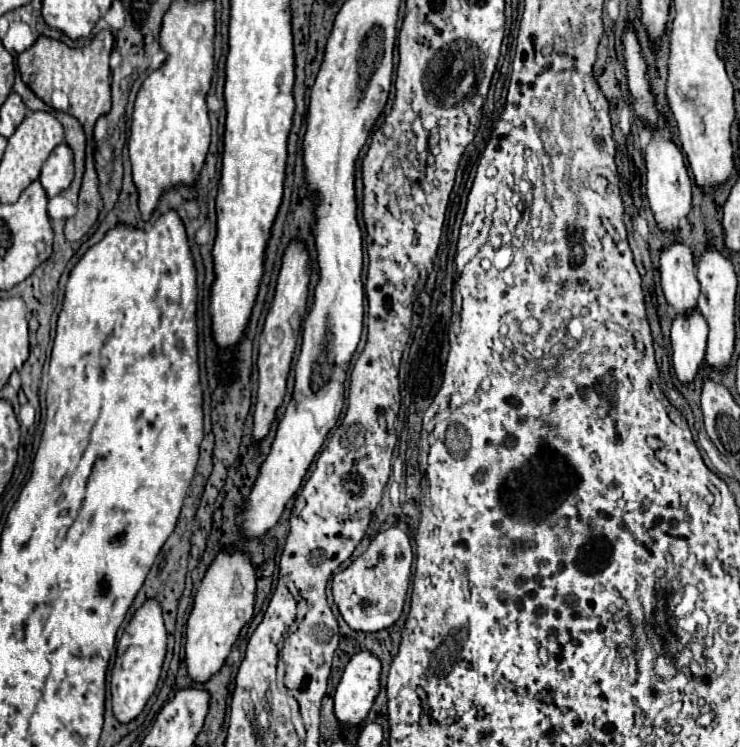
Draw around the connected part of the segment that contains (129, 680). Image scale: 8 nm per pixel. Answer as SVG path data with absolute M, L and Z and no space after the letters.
M148 599L132 615L116 649L116 661L114 661L112 679L110 679L110 693L112 693L112 709L120 723L128 723L142 713L146 701L150 699L150 695L154 693L158 685L164 655L166 655L166 627L162 619L162 607L156 599Z

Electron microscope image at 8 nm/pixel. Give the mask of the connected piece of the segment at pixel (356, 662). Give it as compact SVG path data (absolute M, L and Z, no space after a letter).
M356 653L348 661L348 665L340 677L340 683L336 687L336 695L334 695L334 713L336 713L336 719L342 727L342 731L360 727L366 721L366 717L374 705L374 699L380 693L380 669L382 669L380 659L374 657L372 653Z

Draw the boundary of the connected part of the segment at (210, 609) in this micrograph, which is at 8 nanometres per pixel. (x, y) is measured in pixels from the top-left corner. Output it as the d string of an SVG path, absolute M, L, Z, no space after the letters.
M218 553L198 587L194 607L186 623L186 669L194 685L206 683L224 665L240 629L252 619L254 593L256 577L248 555Z

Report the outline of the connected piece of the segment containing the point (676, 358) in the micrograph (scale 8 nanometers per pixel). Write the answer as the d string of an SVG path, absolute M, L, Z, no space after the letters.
M698 309L688 315L676 315L672 321L670 343L672 343L672 363L676 377L688 383L696 377L698 367L706 351L708 325Z

